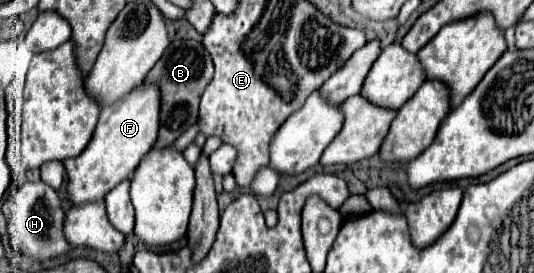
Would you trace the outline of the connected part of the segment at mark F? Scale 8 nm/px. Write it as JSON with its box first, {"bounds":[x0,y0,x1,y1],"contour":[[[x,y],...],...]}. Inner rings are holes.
{"bounds":[64,85,160,205],"contour":[[[142,85],[130,91],[124,99],[110,107],[102,107],[96,131],[86,149],[72,159],[64,161],[68,173],[68,197],[72,205],[86,205],[90,201],[104,201],[106,193],[138,167],[140,159],[152,149],[158,135],[160,95],[152,85]]]}

